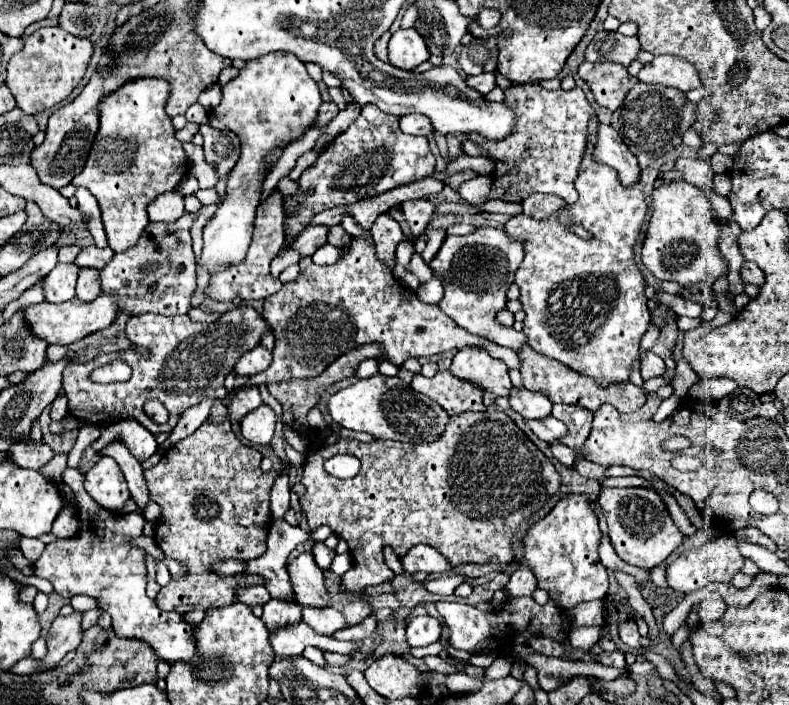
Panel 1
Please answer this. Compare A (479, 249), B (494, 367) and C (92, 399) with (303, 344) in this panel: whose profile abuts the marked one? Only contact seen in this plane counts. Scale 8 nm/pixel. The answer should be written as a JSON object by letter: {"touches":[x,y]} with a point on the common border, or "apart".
{"A":{"touches":[474,333]},"B":{"touches":[486,350]},"C":{"touches":[266,320]}}

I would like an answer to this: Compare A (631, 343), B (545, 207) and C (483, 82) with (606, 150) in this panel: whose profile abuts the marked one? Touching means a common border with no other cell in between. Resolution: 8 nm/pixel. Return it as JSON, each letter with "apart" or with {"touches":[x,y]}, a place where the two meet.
{"A":{"touches":[613,169]},"B":"apart","C":"apart"}

